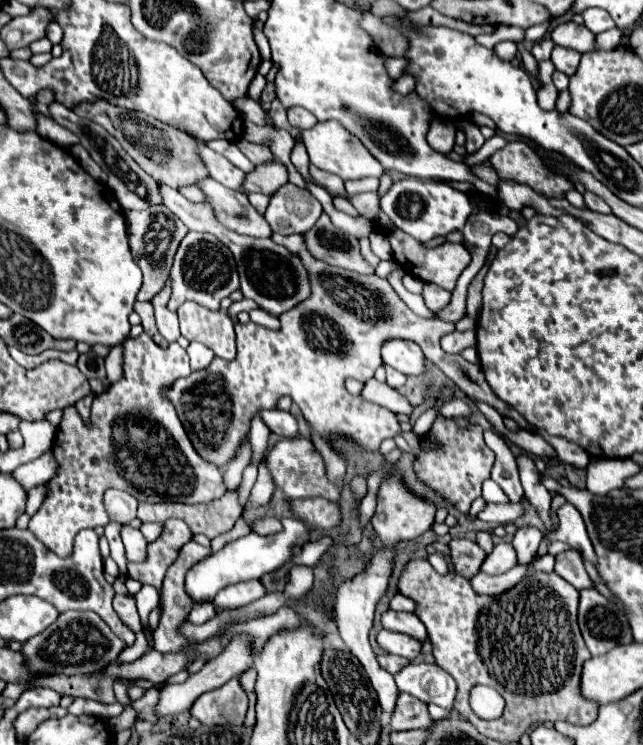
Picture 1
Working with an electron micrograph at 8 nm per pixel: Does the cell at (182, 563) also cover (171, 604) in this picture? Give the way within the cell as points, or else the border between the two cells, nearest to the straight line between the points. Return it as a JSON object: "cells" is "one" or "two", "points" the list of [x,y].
{"cells":"one","points":[[176,589],[170,600]]}

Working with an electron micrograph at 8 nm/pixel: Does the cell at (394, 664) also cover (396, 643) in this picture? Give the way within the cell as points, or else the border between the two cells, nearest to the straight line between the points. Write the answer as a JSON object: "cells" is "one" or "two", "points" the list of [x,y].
{"cells":"two","points":[[386,654],[405,657],[409,662]]}

